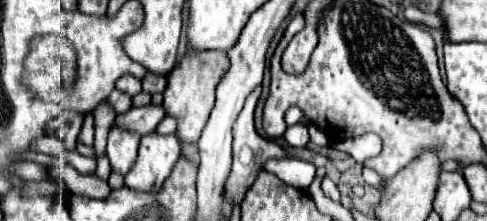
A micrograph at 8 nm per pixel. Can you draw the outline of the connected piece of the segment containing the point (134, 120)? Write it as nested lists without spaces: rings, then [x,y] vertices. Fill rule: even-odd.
[[[147,104],[147,106],[139,106],[139,108],[131,108],[125,114],[117,116],[117,122],[129,130],[139,132],[141,136],[145,136],[147,132],[153,132],[155,126],[165,118],[163,106],[159,104]]]

